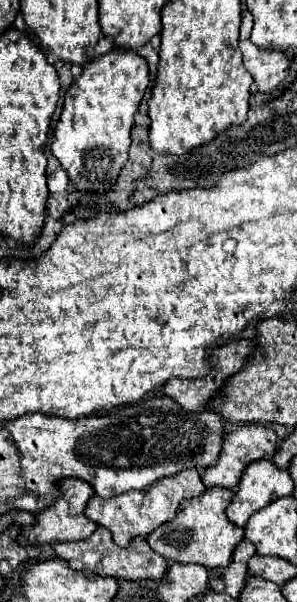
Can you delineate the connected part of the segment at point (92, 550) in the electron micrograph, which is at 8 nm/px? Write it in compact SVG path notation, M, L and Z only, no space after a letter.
M98 526L96 532L92 532L92 536L82 542L56 542L52 544L52 548L58 558L66 560L74 570L90 570L100 576L112 576L118 580L160 580L166 574L166 560L162 556L156 556L156 552L152 552L144 538L136 536L128 544L128 548L120 548L112 542L112 536L104 526Z

